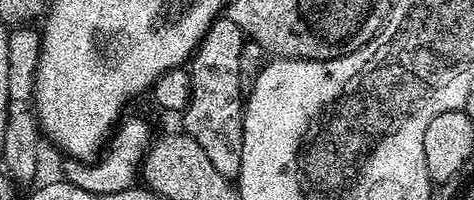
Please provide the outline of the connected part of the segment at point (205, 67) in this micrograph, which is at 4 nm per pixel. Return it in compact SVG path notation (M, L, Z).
M226 18L213 20L190 61L192 97L182 113L182 119L184 119L183 131L192 136L194 142L198 142L198 146L202 146L202 150L206 150L206 158L210 158L210 162L214 162L218 174L229 178L239 177L240 174L242 126L244 125L243 106L245 101L242 88L240 92L240 59L244 56L244 44L246 45L244 31L238 26L234 26L234 22L230 22Z

